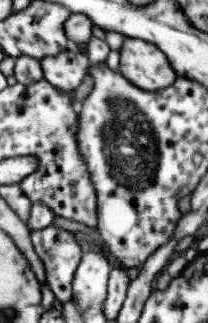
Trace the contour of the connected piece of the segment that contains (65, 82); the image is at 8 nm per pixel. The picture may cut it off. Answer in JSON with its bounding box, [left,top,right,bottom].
[40,48,90,93]

